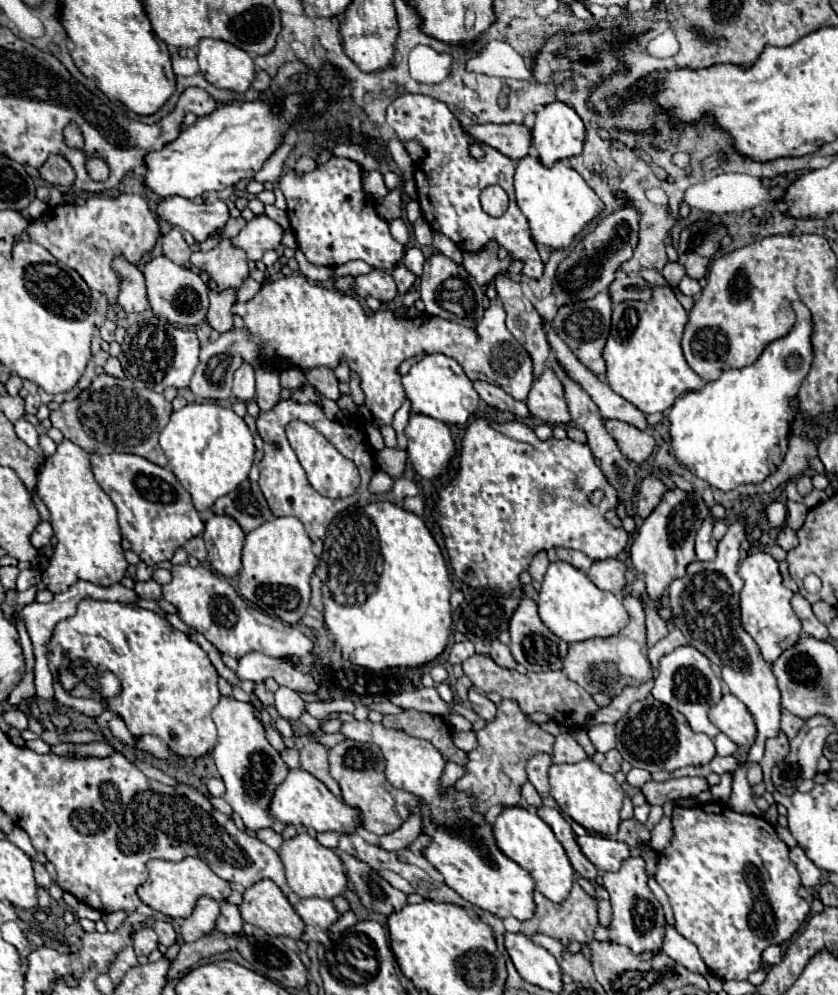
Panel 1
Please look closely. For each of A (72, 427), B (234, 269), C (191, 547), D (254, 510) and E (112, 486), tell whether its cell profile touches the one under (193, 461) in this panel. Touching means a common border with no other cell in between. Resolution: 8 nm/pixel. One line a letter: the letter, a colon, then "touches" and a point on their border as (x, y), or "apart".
A: touches (159, 442)
B: apart
C: apart
D: touches (227, 493)
E: touches (185, 489)

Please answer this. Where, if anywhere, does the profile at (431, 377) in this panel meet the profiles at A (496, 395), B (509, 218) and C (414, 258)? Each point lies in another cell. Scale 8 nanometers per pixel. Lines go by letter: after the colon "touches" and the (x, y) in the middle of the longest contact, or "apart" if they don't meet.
A: touches (477, 393)
B: apart
C: apart

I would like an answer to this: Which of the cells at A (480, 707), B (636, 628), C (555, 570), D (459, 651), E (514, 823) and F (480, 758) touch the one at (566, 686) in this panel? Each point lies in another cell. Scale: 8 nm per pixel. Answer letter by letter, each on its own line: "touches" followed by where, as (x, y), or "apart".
A: touches (478, 691)
B: touches (576, 682)
C: apart
D: touches (467, 658)
E: apart
F: touches (517, 705)

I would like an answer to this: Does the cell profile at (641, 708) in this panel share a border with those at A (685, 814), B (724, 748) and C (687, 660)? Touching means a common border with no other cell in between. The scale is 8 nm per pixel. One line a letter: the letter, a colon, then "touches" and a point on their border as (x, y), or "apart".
A: apart
B: touches (715, 747)
C: touches (683, 715)

